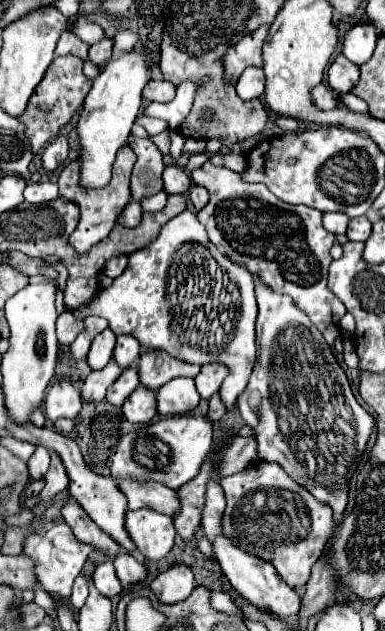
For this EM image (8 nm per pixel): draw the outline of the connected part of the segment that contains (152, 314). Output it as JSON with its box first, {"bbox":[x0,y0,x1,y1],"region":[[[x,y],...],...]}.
{"bbox":[73,210,257,410],"region":[[[191,210],[181,212],[173,220],[169,220],[159,238],[151,242],[147,248],[141,248],[129,256],[129,264],[121,276],[113,280],[113,284],[101,290],[91,304],[73,312],[77,318],[85,318],[89,314],[101,316],[109,322],[109,328],[115,334],[131,334],[135,336],[143,348],[147,350],[165,350],[169,356],[175,356],[183,362],[203,364],[203,362],[219,362],[231,368],[229,379],[223,381],[219,396],[227,410],[231,410],[241,396],[251,370],[257,360],[255,346],[255,292],[253,278],[239,264],[233,264],[223,256],[207,238],[203,224]]]}

